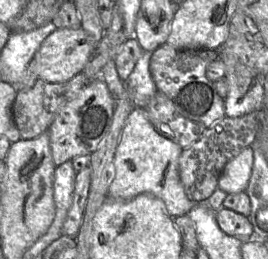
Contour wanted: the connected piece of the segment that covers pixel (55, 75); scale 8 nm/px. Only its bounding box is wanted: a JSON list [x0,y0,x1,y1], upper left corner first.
[34,27,95,83]

